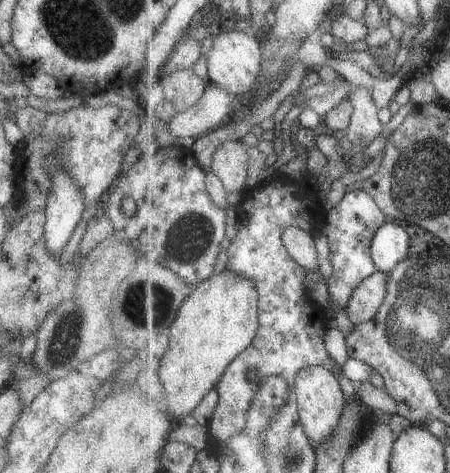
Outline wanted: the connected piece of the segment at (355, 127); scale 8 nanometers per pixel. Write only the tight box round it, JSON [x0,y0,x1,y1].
[345,84,383,144]

